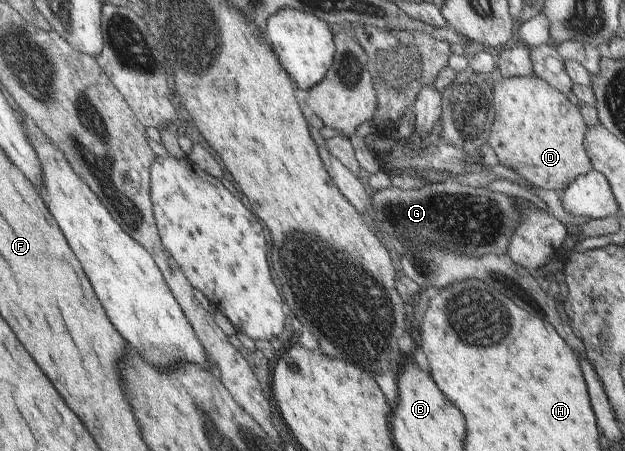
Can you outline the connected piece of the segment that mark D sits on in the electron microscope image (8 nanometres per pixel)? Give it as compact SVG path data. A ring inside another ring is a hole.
M534 74L524 77L500 77L499 82L490 86L494 111L487 145L494 152L500 165L515 171L531 186L545 191L553 190L555 193L561 192L574 183L576 178L592 170L587 163L587 157L590 155L586 151L585 123L579 111L557 89L553 89L541 77Z

